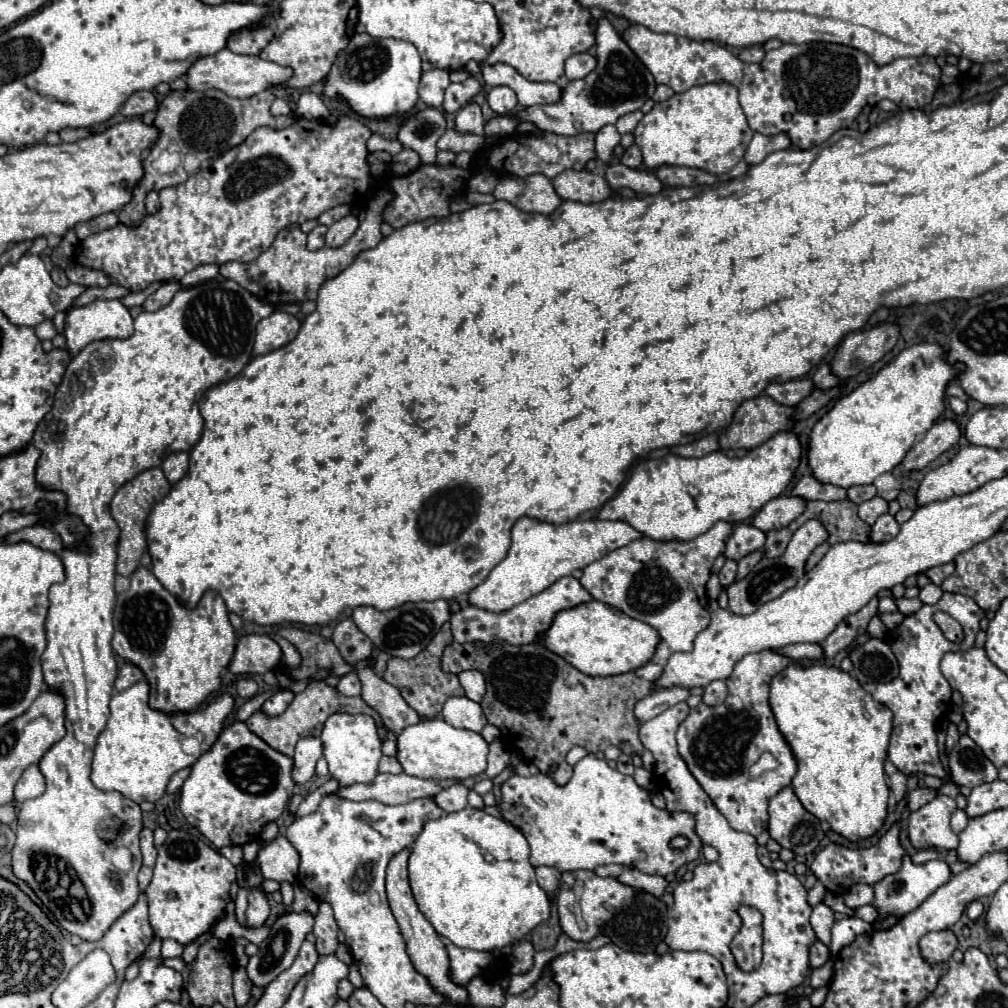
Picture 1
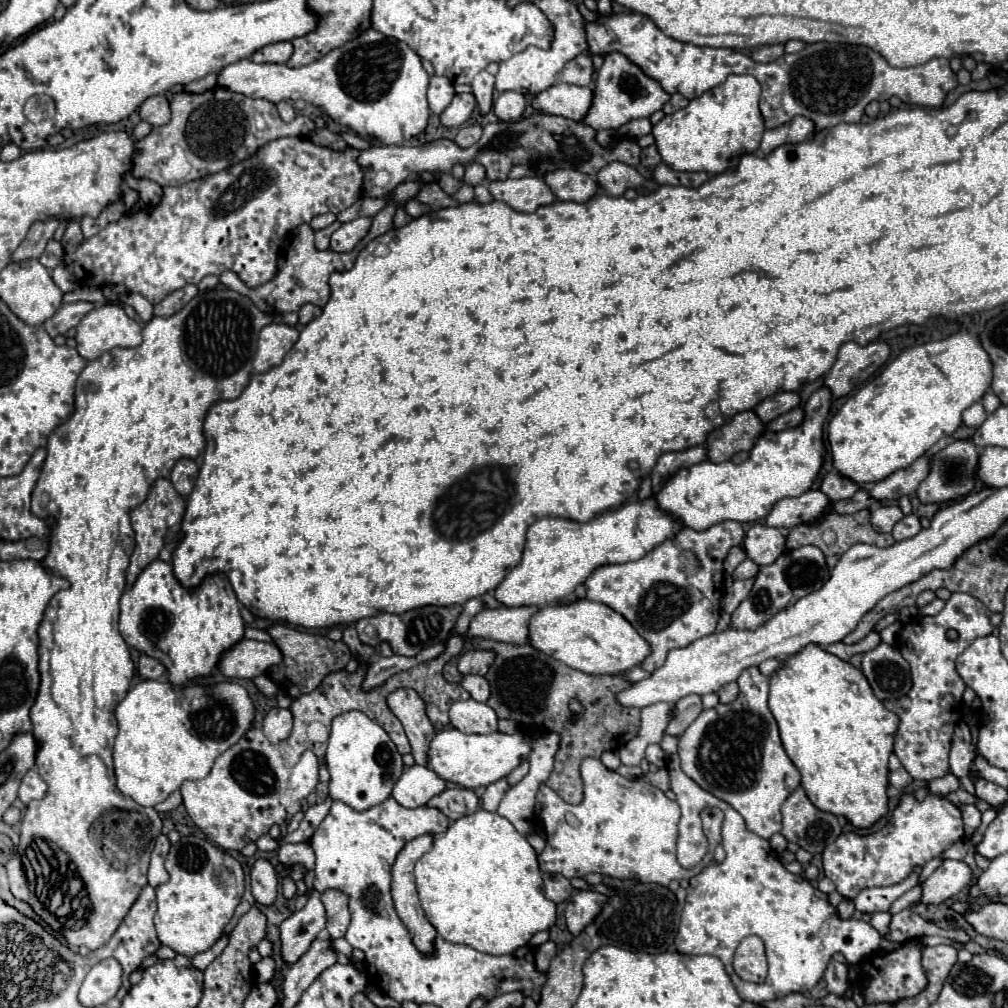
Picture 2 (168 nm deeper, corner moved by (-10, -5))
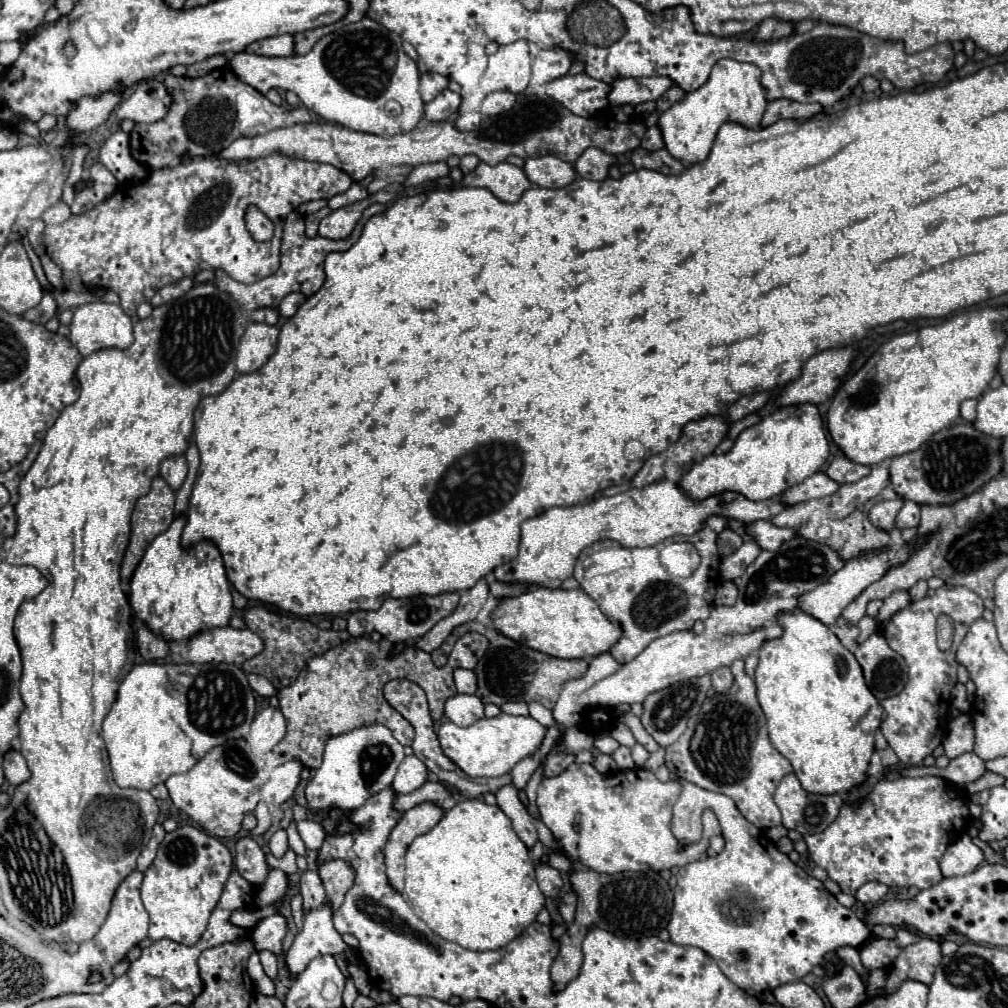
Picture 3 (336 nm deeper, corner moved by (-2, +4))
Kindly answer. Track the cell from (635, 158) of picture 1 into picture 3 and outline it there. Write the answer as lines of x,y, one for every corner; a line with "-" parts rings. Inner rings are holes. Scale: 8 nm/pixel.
658,126
648,128
648,132
644,134
640,146
646,148
646,150
660,150
660,148
664,148
664,140
662,140
662,132
660,132
660,128
658,128

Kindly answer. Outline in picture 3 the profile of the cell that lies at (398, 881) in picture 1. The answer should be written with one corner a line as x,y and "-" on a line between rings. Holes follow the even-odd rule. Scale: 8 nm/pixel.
420,802
414,808
402,812
400,820
392,828
384,848
384,858
386,858
388,880
398,892
402,892
404,888
404,854
410,842
416,836
426,834
430,828
434,828
440,822
442,814
444,810
438,804

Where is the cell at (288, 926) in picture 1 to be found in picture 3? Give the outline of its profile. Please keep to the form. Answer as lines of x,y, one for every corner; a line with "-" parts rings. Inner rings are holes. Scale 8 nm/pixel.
306,870
302,874
302,878
300,878
300,894
304,898
304,910
318,908
326,900
324,884
322,884
316,870

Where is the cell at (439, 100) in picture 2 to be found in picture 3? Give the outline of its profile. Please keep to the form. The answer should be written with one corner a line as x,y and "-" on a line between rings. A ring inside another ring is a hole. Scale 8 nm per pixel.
422,74
420,76
420,96
424,102
430,102
448,86
448,78
440,74

